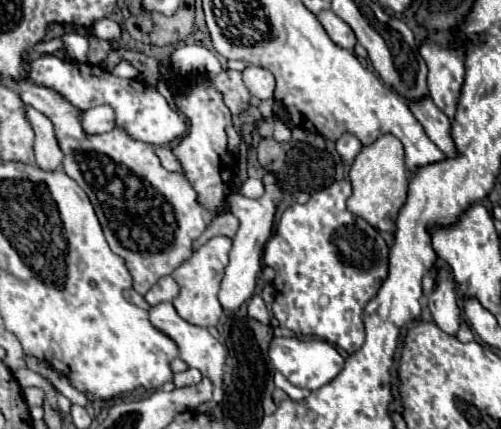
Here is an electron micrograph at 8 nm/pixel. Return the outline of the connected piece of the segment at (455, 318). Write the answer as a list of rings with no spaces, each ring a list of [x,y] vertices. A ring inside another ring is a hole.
[[[439,270],[439,282],[435,290],[429,294],[427,302],[433,322],[447,334],[457,334],[459,324],[461,324],[461,310],[457,308],[457,298],[455,298],[455,284],[447,276],[447,272]]]

